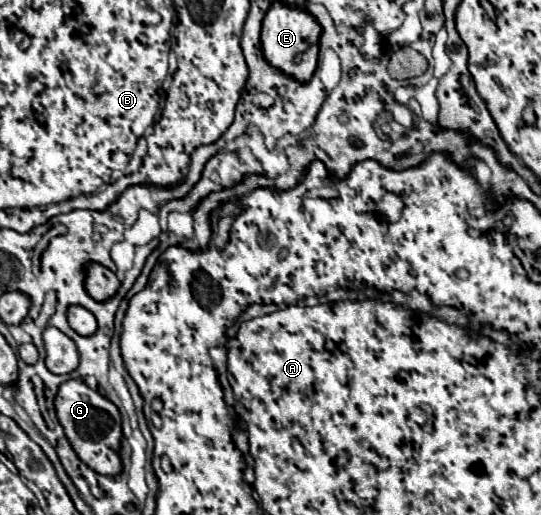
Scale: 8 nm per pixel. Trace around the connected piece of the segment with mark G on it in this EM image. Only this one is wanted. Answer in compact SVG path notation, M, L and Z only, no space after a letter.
M67 380L59 386L59 392L55 396L55 410L57 410L57 418L61 422L61 426L65 428L65 436L71 442L73 450L77 452L77 456L95 472L105 474L105 476L115 476L121 472L121 460L119 460L119 444L121 444L121 416L117 406L99 390L89 388L83 380Z

